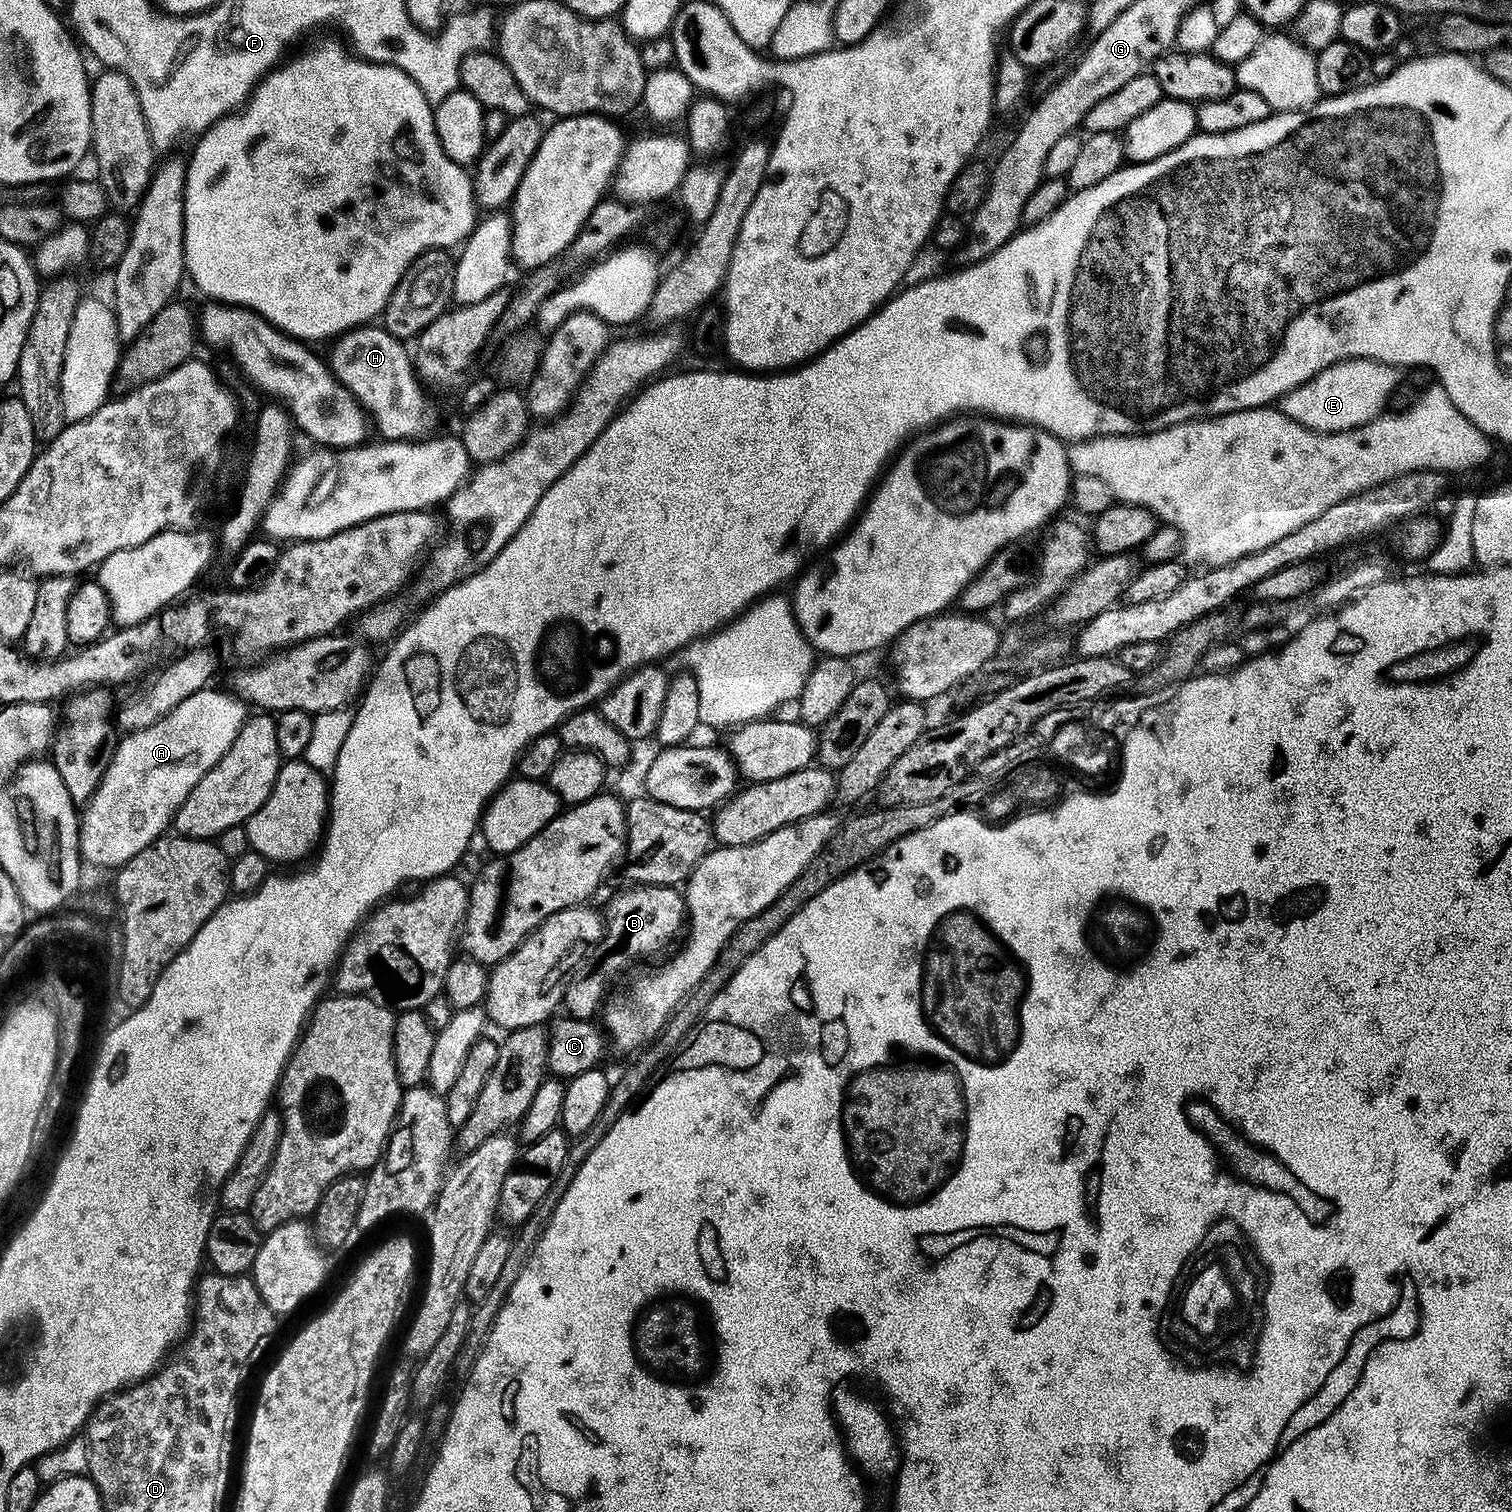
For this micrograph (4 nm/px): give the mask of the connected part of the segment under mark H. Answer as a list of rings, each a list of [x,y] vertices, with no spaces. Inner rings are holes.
[[[357,326],[343,333],[333,344],[336,345],[333,346],[332,353],[326,356],[328,367],[332,369],[337,382],[341,383],[364,408],[375,431],[377,428],[384,435],[381,437],[385,441],[406,440],[415,442],[431,437],[437,431],[435,428],[440,416],[436,413],[431,402],[428,401],[427,394],[429,395],[429,393],[417,377],[414,360],[409,349],[408,352],[404,349],[407,348],[405,341],[400,340],[397,336],[392,336],[382,326]]]

